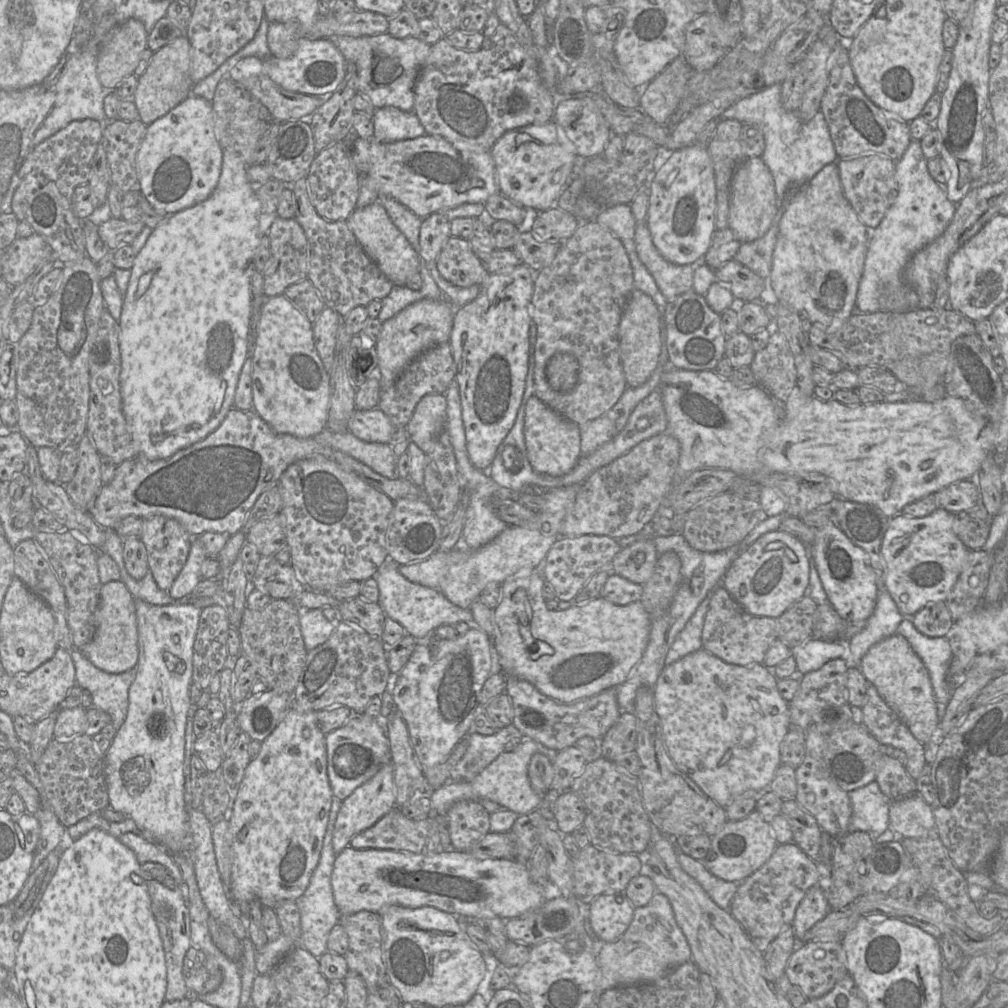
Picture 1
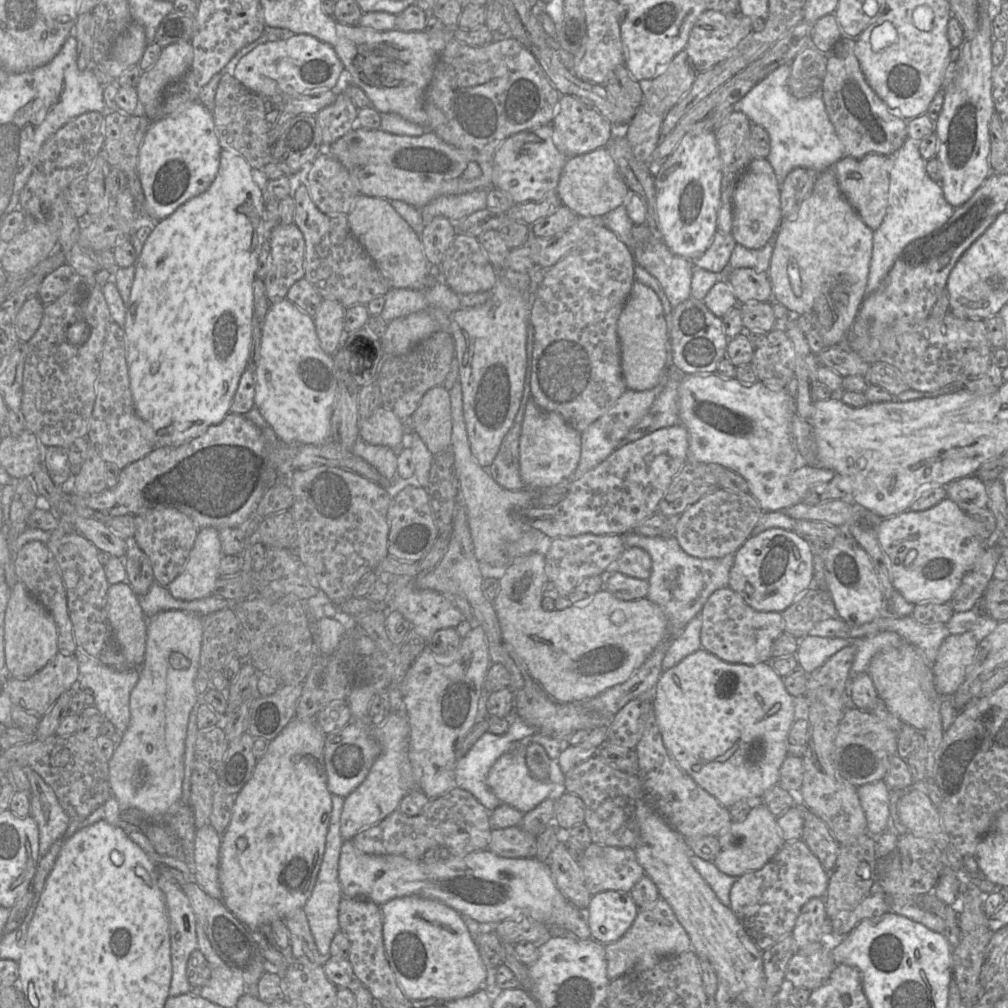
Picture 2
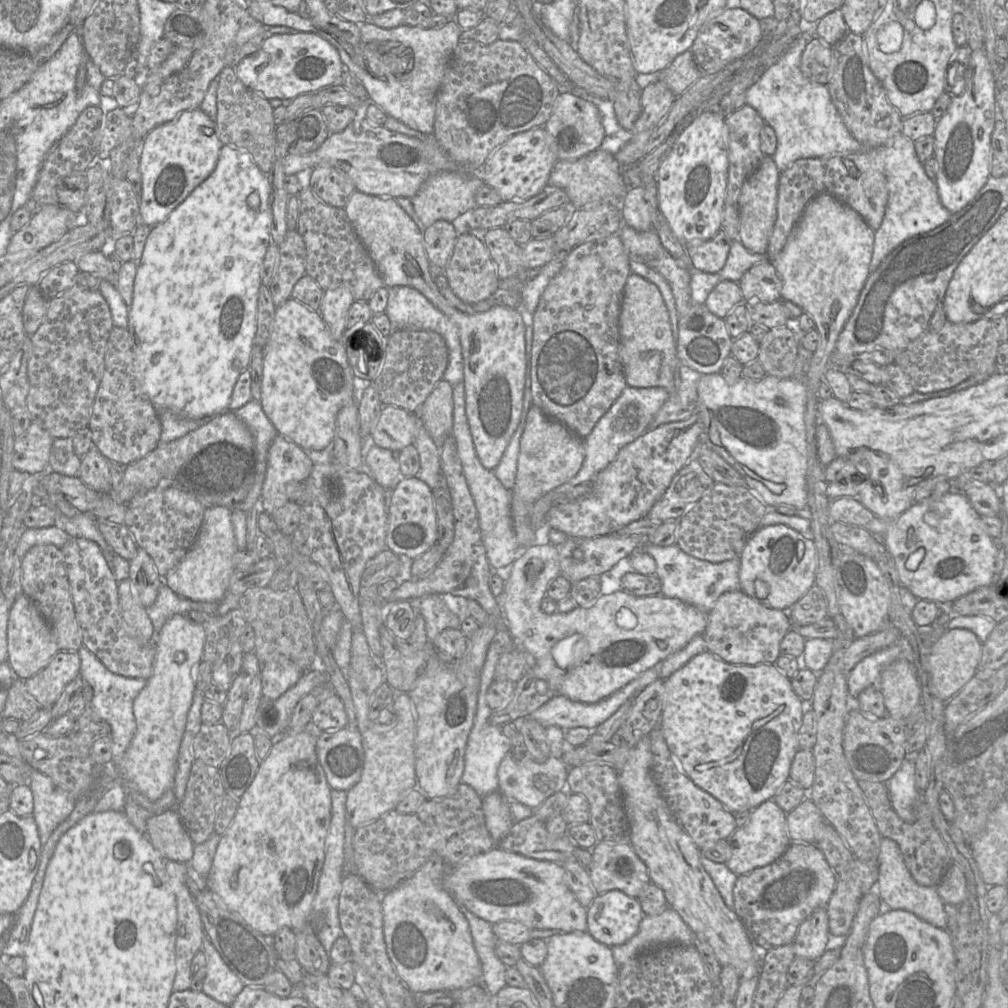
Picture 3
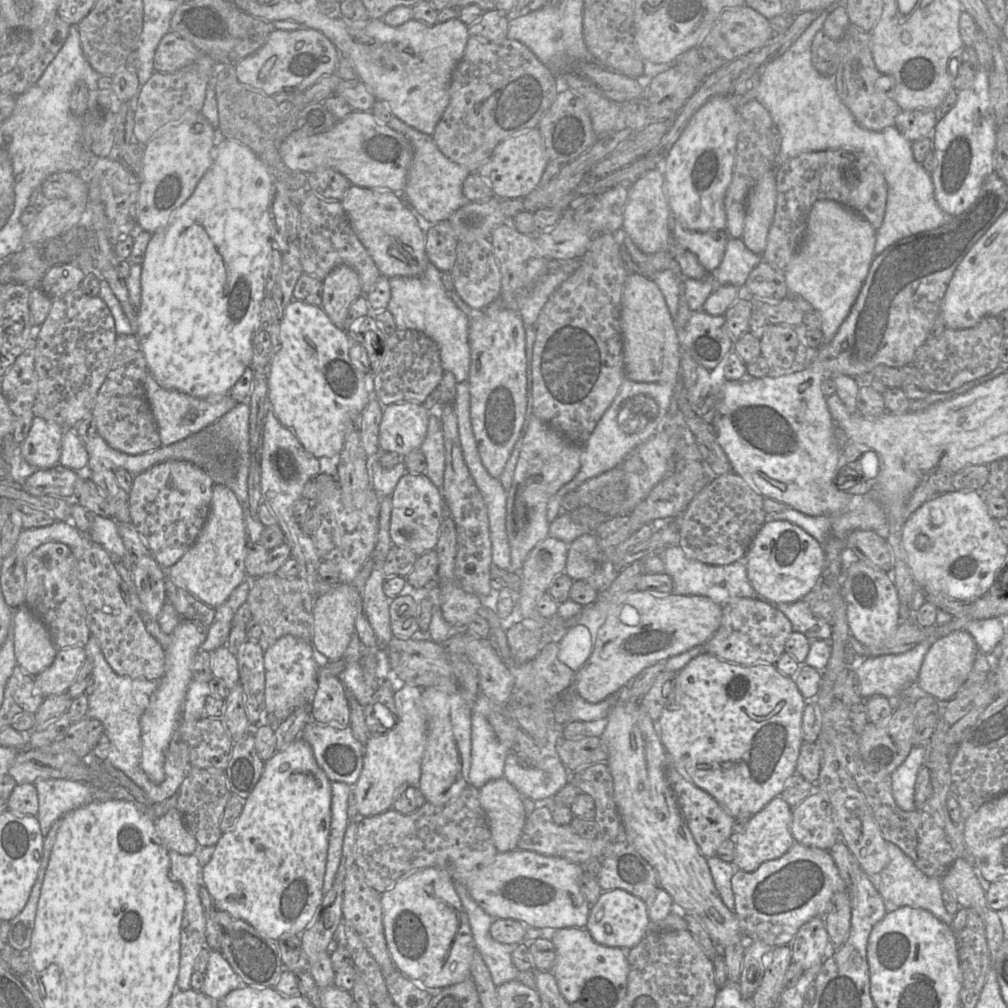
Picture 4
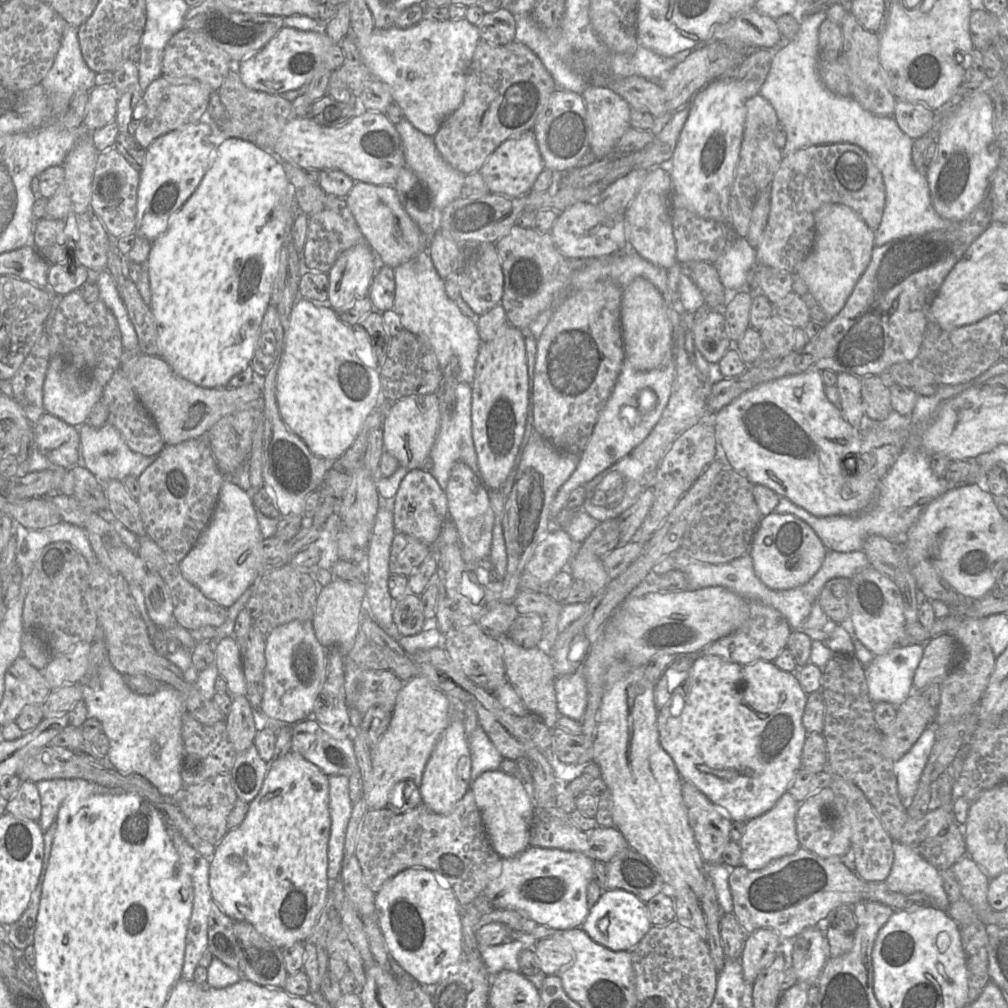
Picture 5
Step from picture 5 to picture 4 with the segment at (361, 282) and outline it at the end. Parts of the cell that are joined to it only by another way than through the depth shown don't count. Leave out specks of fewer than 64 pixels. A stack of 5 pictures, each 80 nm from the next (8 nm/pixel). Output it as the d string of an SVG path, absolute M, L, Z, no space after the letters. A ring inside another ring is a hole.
M339 265L323 280L323 299L320 307L334 325L344 328L350 305L362 295L357 272L348 265Z

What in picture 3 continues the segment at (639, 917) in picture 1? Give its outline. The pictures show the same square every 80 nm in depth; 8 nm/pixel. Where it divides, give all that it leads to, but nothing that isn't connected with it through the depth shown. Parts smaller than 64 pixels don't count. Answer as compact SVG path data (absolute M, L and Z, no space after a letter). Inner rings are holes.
M671 907L658 915L644 915L636 934L623 944L612 946L620 967L640 953L666 945L694 945L695 934Z

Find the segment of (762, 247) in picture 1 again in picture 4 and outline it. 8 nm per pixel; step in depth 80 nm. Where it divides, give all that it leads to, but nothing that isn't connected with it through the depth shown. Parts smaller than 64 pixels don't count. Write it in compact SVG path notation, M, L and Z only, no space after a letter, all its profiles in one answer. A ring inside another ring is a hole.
M728 237L721 263L709 275L720 285L741 287L751 270L762 260L762 254L748 249L742 238Z

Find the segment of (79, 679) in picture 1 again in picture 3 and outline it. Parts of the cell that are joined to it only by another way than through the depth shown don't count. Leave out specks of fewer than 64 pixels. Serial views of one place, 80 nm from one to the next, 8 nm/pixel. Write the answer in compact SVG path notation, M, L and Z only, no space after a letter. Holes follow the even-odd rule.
M82 646L79 650L78 650L78 654L79 654L79 657L80 657L80 661L81 661L81 668L80 668L80 675L81 677L83 678L85 684L89 684L92 688L93 688L93 698L92 698L92 701L91 701L91 706L90 708L95 712L95 714L102 720L108 722L112 728L112 731L111 731L111 738L112 738L112 741L113 741L113 746L112 746L112 759L110 761L110 765L113 767L113 769L119 774L119 776L123 779L125 779L129 784L131 784L131 790L130 792L136 792L138 793L140 796L144 797L145 799L149 800L145 795L143 795L139 789L136 787L136 785L129 781L128 779L124 778L123 775L120 773L120 763L121 761L123 760L123 757L124 757L124 754L126 752L126 750L128 749L133 737L134 737L134 734L135 734L135 731L136 731L136 721L135 721L135 717L134 717L134 713L133 713L133 703L134 703L134 700L135 698L139 695L139 693L141 692L141 690L145 687L146 683L147 683L147 679L143 679L143 678L128 678L128 677L124 677L122 675L119 675L119 674L114 674L112 673L110 670L108 670L106 668L106 666L91 652L89 651L86 647Z

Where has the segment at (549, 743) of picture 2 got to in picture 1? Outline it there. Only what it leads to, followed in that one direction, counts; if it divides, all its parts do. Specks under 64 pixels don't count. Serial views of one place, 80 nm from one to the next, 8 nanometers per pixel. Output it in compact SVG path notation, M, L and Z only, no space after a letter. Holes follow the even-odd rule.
M523 739L521 746L513 752L503 752L497 756L497 758L490 763L482 772L477 774L473 779L469 781L452 781L449 779L443 786L434 790L431 799L431 810L428 814L429 817L434 818L436 816L444 816L446 820L446 814L449 808L459 800L473 800L478 801L480 799L489 799L493 802L498 803L503 808L499 811L496 811L490 814L490 832L493 833L506 833L509 832L516 821L517 817L520 815L527 814L539 806L542 801L543 795L537 794L530 784L530 779L528 777L528 766L531 756L534 753L542 753L545 755L551 762L553 762L557 756L558 751L548 748L532 739Z

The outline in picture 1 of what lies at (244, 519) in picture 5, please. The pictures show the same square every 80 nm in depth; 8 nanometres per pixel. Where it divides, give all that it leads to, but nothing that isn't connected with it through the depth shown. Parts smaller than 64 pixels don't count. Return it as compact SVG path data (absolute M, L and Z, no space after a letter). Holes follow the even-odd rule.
M193 538L188 559L168 593L176 601L187 597L202 581L201 565L206 559L202 543Z

